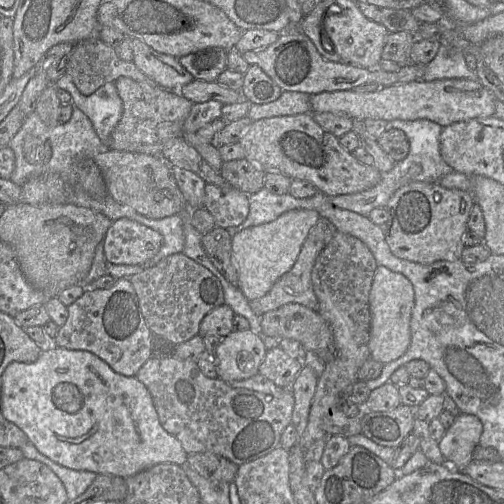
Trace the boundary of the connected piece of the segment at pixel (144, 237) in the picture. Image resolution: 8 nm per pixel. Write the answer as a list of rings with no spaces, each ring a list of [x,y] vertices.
[[[128,218],[113,221],[103,239],[107,263],[117,265],[143,265],[160,250],[162,235]]]

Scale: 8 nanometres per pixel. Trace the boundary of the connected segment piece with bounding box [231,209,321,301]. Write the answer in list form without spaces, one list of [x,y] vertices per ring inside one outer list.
[[[295,209],[272,222],[242,229],[232,236],[238,287],[248,301],[266,295],[275,282],[293,267],[309,231],[320,218],[315,210]]]

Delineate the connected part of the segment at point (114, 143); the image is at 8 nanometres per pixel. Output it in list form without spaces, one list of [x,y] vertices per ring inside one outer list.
[[[127,77],[117,79],[114,84],[122,100],[123,110],[108,143],[105,144],[112,150],[161,155],[170,139],[182,135],[183,125],[193,102],[178,91],[170,91],[159,85],[142,84]]]

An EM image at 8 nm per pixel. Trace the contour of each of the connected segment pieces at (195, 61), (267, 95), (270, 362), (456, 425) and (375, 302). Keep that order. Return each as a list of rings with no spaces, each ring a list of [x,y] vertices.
[[[207,48],[182,56],[178,61],[195,79],[216,82],[218,76],[227,69],[227,51],[222,48]]]
[[[250,65],[241,92],[252,104],[267,104],[277,100],[284,90],[259,66]]]
[[[273,347],[267,350],[259,374],[279,387],[290,388],[303,366],[302,360],[291,357],[280,347]]]
[[[460,414],[455,417],[453,425],[446,430],[438,445],[446,463],[457,471],[463,471],[473,460],[483,425],[474,415]]]
[[[378,265],[369,295],[371,312],[369,351],[373,360],[386,364],[398,359],[408,350],[414,304],[415,293],[411,281],[401,273]]]

